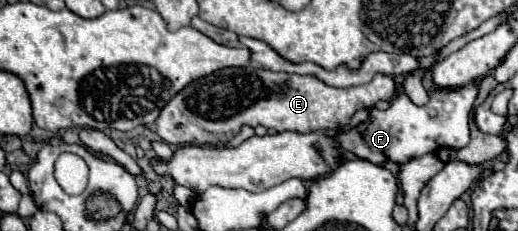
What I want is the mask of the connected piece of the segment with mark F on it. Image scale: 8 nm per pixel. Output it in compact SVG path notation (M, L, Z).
M469 83L459 89L435 89L429 93L429 103L417 107L411 99L399 91L387 111L369 109L369 119L347 131L337 135L341 149L355 153L361 159L371 163L405 163L409 159L423 157L427 153L435 153L439 147L459 149L469 143L469 113L477 95L477 85Z

